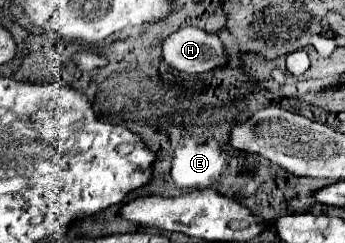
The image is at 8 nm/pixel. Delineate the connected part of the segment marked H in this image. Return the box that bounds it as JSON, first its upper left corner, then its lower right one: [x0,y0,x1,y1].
[162,27,228,73]

